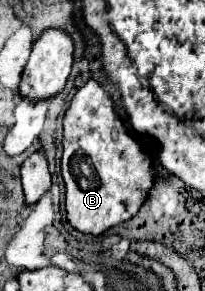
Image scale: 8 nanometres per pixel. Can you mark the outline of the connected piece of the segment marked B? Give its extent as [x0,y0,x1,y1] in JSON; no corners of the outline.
[61,79,153,235]

